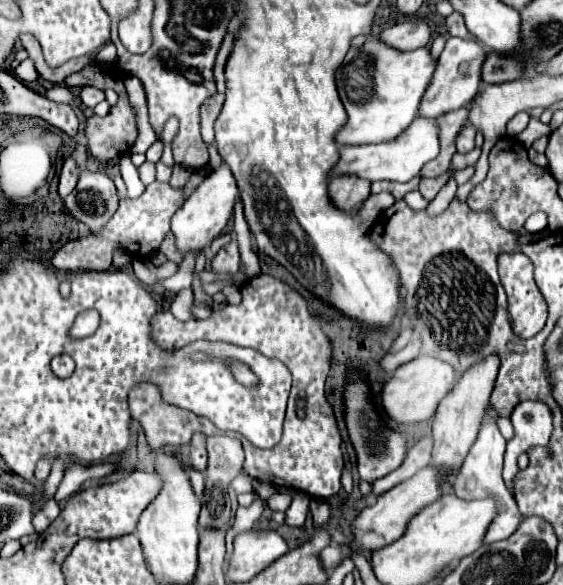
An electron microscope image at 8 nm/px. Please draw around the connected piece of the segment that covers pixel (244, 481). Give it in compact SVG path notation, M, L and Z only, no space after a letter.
M239 475L239 477L235 477L231 485L233 485L233 489L235 489L237 495L253 491L253 489L251 489L251 477L249 477L249 475Z

